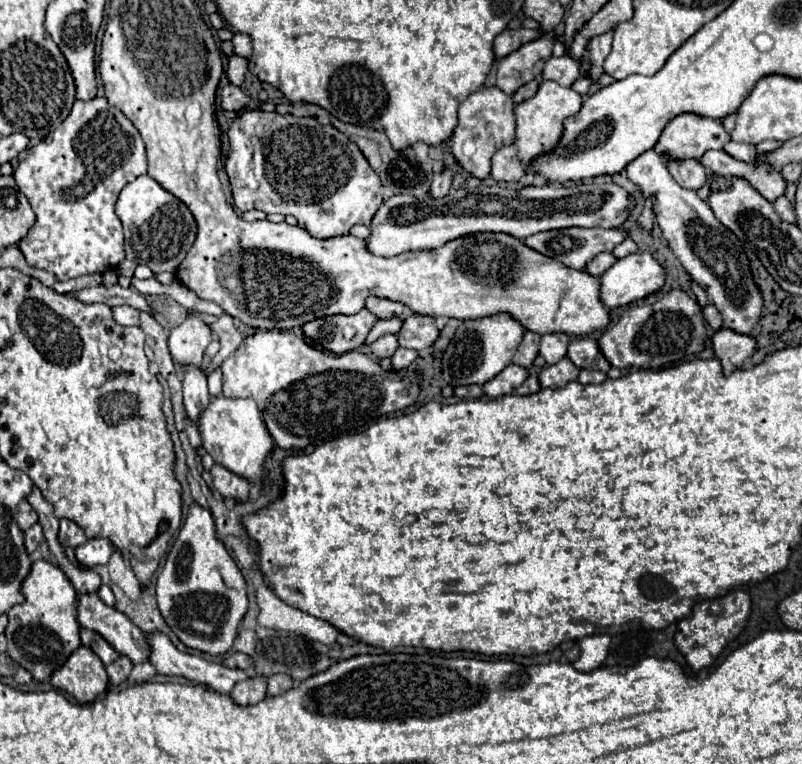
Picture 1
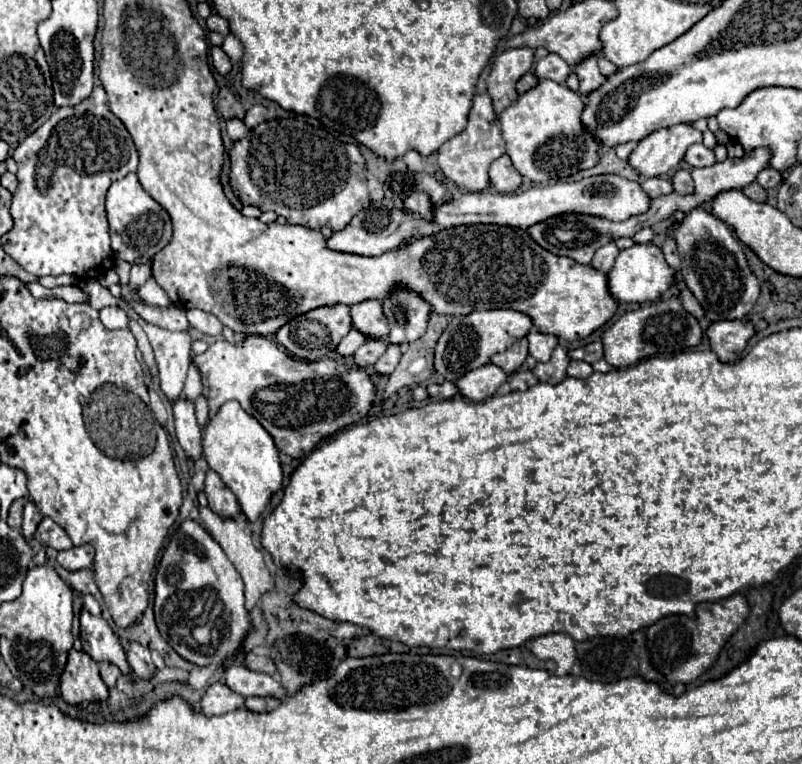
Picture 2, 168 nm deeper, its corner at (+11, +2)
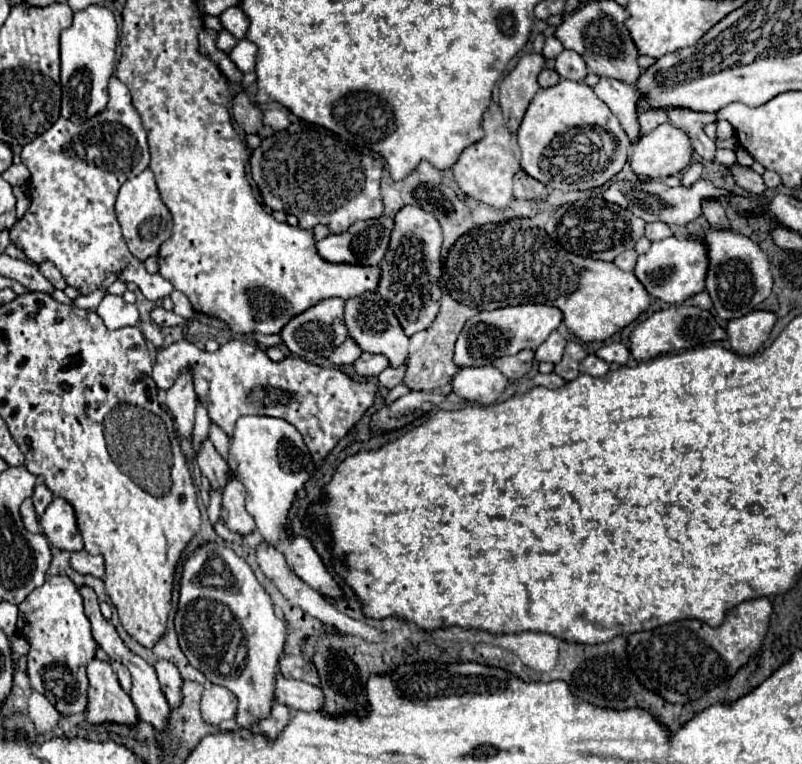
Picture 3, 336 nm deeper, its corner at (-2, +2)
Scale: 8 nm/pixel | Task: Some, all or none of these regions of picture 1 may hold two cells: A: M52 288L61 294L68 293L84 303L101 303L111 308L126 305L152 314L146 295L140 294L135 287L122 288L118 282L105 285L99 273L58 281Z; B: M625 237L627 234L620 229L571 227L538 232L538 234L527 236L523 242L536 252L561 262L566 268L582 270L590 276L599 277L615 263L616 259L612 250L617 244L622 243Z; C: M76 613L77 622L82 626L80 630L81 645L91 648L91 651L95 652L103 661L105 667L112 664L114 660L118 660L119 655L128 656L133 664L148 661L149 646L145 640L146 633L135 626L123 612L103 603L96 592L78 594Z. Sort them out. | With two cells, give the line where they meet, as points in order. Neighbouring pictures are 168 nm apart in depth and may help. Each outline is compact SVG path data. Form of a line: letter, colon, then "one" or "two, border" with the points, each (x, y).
A: two, border (102, 283), (85, 288), (69, 293)
B: two, border (611, 253), (603, 251), (595, 255), (585, 265), (584, 270)
C: two, border (82, 628), (86, 627), (96, 631), (120, 654)

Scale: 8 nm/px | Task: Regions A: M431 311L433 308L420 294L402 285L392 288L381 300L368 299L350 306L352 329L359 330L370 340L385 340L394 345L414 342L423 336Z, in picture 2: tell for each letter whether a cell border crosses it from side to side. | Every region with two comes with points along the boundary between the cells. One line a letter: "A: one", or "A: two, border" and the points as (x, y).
A: two, border (381, 300), (382, 313), (388, 327), (385, 339)

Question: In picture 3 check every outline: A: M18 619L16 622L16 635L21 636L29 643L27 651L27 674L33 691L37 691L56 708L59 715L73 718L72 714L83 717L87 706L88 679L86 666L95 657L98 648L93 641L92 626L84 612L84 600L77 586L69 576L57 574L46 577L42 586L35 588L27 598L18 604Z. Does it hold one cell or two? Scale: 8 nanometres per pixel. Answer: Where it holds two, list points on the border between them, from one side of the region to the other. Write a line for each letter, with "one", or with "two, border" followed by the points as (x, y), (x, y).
A: one

